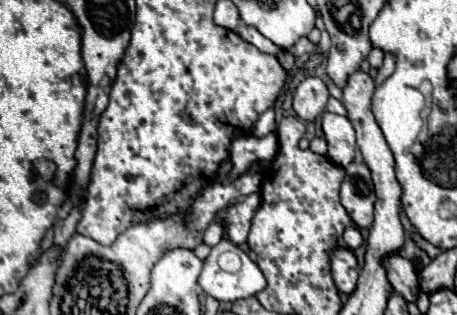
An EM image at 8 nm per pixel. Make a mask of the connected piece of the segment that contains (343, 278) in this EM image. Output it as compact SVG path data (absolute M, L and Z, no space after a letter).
M334 248L330 252L330 258L332 258L332 276L336 282L336 288L344 294L352 294L360 274L356 256L346 248Z

